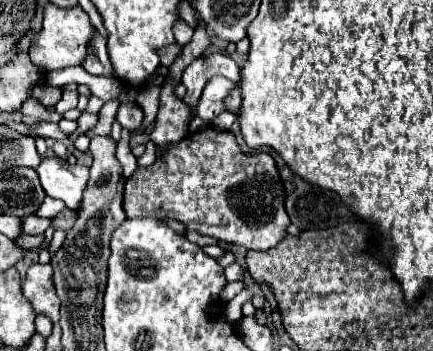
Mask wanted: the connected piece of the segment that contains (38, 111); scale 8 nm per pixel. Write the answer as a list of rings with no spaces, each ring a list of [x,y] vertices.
[[[30,98],[23,104],[20,112],[24,116],[36,117],[52,123],[58,123],[63,118],[61,114],[54,110],[47,110],[45,106],[33,98]]]

